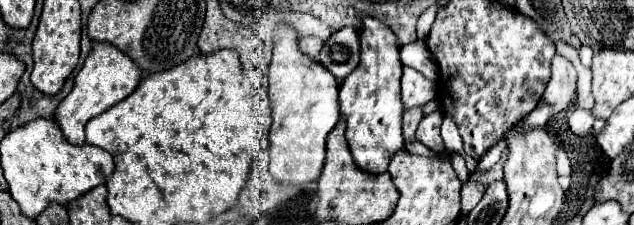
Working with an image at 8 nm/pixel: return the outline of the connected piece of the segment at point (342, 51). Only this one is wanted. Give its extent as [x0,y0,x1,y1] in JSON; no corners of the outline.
[318,27,360,81]

